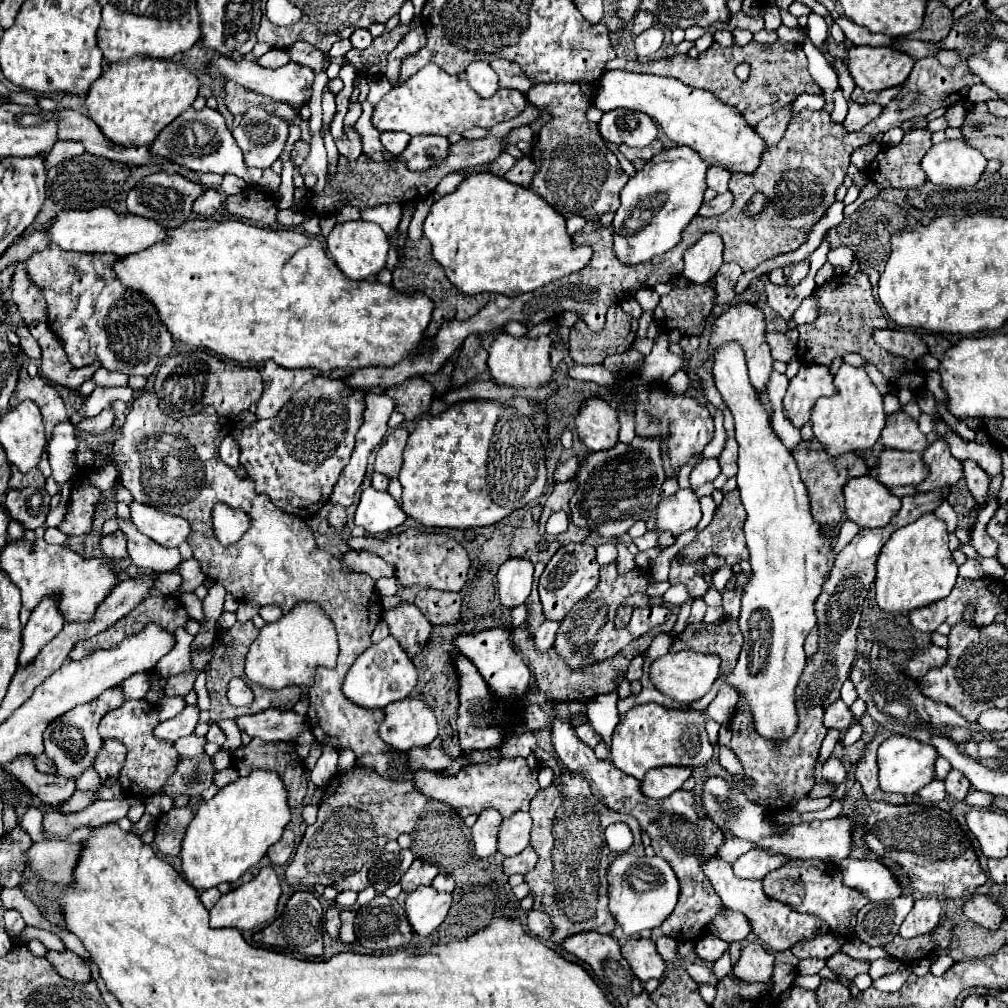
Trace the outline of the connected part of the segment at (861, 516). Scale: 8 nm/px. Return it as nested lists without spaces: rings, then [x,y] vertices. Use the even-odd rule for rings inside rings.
[[[872,475],[848,481],[844,497],[846,515],[858,527],[884,527],[900,511],[900,499]]]

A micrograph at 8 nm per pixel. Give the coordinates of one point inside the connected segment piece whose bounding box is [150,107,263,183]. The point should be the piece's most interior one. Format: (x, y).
(198, 139)

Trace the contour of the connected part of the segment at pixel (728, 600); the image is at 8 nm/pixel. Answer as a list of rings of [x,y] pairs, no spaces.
[[[734,589],[734,591],[724,591],[722,593],[722,599],[724,599],[724,613],[726,617],[730,615],[732,619],[738,619],[740,617],[740,599],[742,599],[742,589]]]

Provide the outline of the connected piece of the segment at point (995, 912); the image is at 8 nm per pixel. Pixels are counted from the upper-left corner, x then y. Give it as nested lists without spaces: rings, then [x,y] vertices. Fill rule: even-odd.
[[[972,895],[972,899],[968,899],[964,903],[964,915],[970,921],[974,921],[990,931],[996,931],[1004,919],[1004,909],[986,895]]]

